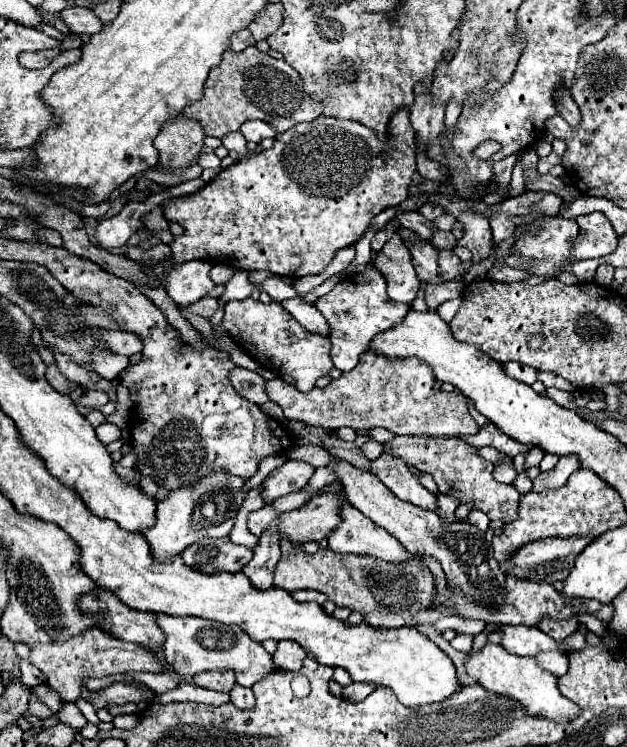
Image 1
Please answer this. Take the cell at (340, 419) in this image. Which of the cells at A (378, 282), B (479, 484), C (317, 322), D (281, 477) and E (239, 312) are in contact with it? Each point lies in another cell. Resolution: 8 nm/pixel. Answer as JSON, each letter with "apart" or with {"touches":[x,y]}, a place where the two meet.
{"A":{"touches":[357,362]},"B":{"touches":[427,435]},"C":"apart","D":"apart","E":{"touches":[302,391]}}

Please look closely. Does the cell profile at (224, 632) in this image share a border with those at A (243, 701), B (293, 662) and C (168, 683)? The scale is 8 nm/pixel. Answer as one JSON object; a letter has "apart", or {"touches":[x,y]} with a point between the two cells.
{"A":{"touches":[244,685]},"B":{"touches":[272,662]},"C":{"touches":[178,674]}}

